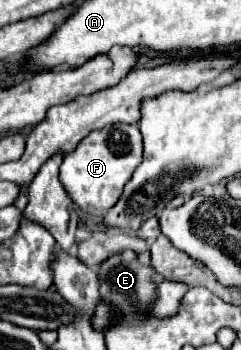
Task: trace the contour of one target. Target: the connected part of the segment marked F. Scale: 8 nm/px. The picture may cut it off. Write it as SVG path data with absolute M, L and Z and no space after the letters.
M117 124L101 130L93 130L87 138L81 140L73 154L67 154L61 164L59 180L69 192L71 200L85 212L97 208L101 212L109 210L121 196L123 186L133 176L135 168L141 164L143 140L135 124Z

